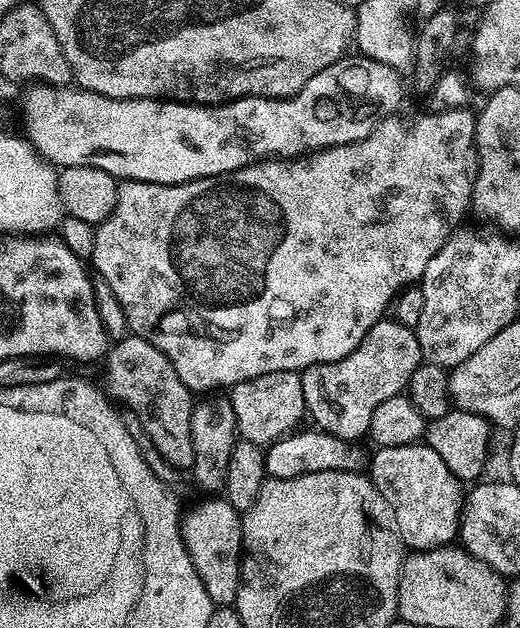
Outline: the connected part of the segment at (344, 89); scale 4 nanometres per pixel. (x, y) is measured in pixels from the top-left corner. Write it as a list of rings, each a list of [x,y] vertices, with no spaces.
[[[345,55],[339,61],[335,61],[325,71],[317,71],[305,87],[290,99],[278,97],[242,97],[236,101],[229,101],[226,105],[193,105],[182,101],[168,101],[166,99],[152,99],[150,97],[130,97],[129,99],[113,99],[100,93],[91,93],[87,89],[78,87],[60,87],[48,83],[35,83],[30,86],[31,90],[23,97],[23,129],[26,140],[32,149],[42,160],[56,166],[80,165],[81,167],[101,167],[101,171],[109,171],[116,179],[123,181],[144,181],[145,183],[161,183],[162,185],[176,185],[202,177],[222,177],[226,174],[237,171],[241,167],[251,164],[256,159],[283,159],[302,151],[314,151],[325,149],[328,145],[344,145],[365,139],[375,130],[376,125],[384,117],[390,117],[396,112],[395,108],[403,101],[403,81],[400,70],[385,63],[375,61],[372,58],[362,55]]]

